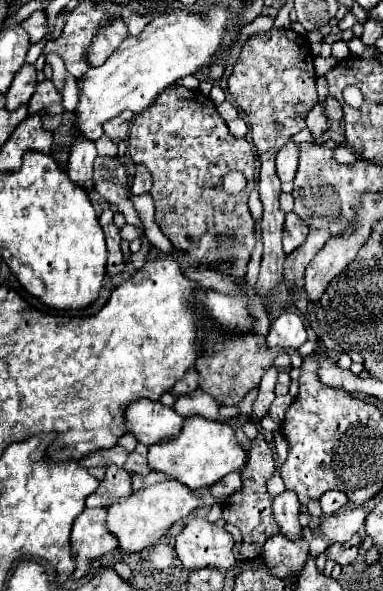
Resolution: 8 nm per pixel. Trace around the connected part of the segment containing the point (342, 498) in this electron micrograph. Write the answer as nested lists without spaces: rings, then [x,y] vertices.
[[[328,490],[322,498],[320,498],[320,506],[322,506],[322,512],[328,516],[328,514],[336,514],[336,510],[344,508],[348,504],[348,496],[340,490]]]

